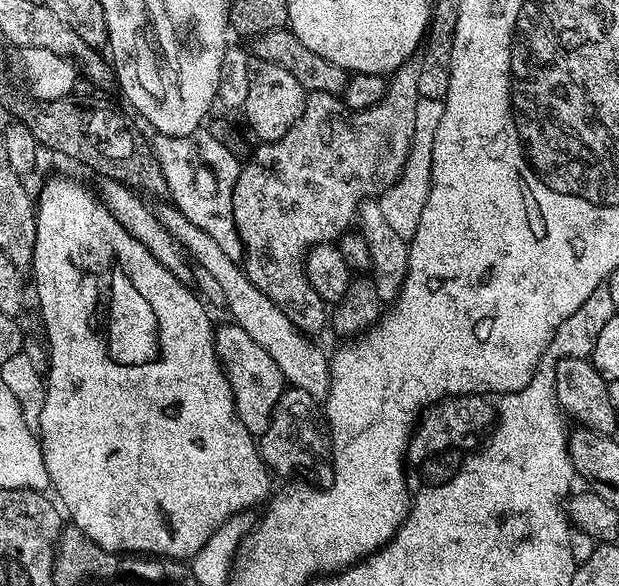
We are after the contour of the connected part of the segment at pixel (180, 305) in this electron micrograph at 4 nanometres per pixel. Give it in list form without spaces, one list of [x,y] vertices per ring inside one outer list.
[[[64,180],[52,181],[45,185],[44,190],[38,199],[38,209],[36,211],[36,243],[34,244],[34,256],[30,267],[30,275],[36,281],[36,302],[40,305],[40,318],[44,321],[44,334],[48,337],[48,370],[46,369],[46,389],[44,392],[44,407],[42,408],[42,416],[40,417],[40,425],[38,427],[38,437],[40,439],[40,447],[42,448],[42,456],[46,460],[46,472],[48,473],[48,481],[51,489],[56,489],[55,497],[58,499],[61,507],[68,506],[68,514],[71,525],[76,526],[90,540],[94,540],[94,544],[98,544],[104,550],[111,550],[121,556],[159,556],[169,560],[191,560],[198,551],[202,548],[202,544],[206,544],[206,540],[210,540],[210,536],[214,536],[216,529],[223,524],[224,521],[232,514],[251,511],[252,505],[255,502],[263,503],[269,497],[270,489],[268,490],[268,477],[270,471],[264,465],[264,460],[260,456],[260,447],[257,439],[248,431],[246,424],[242,424],[242,420],[236,411],[236,405],[232,399],[232,389],[228,383],[228,376],[224,373],[224,369],[220,366],[220,361],[216,359],[216,349],[214,348],[214,322],[208,319],[208,310],[195,298],[189,287],[184,286],[175,279],[166,268],[162,266],[146,250],[143,244],[139,243],[134,236],[130,236],[118,219],[107,210],[106,206],[98,200],[98,198],[89,190],[89,192],[76,182],[66,182]]]

